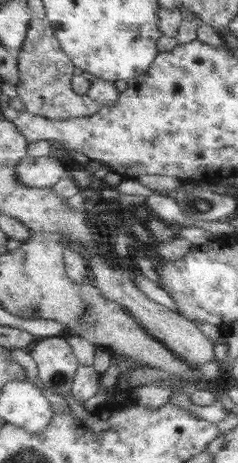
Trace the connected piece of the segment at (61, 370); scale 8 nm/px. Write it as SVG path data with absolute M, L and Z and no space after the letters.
M65 336L38 338L29 352L36 361L38 378L47 388L59 395L72 390L80 360L77 360Z

